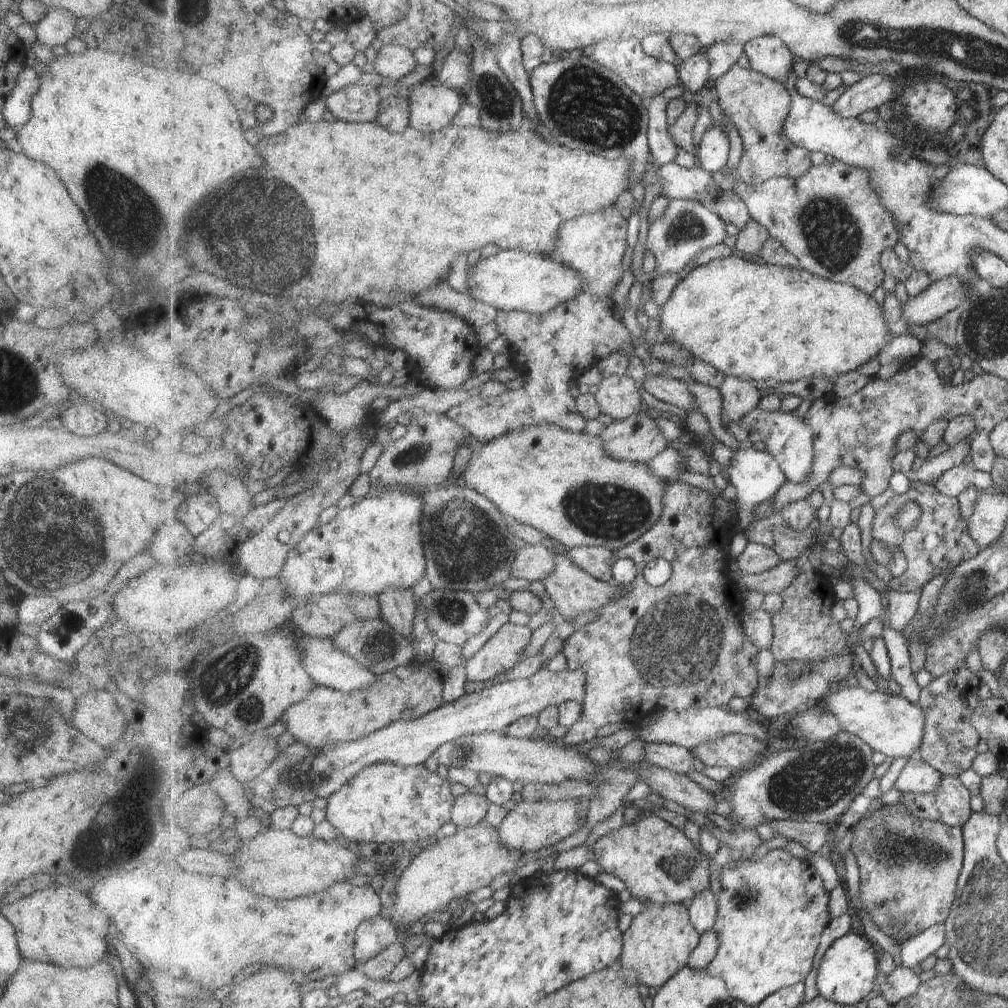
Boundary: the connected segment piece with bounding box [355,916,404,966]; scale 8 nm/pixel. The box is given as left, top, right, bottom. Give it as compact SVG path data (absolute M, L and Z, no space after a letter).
M377 916L375 920L365 920L361 927L357 928L356 960L363 966L399 940L404 940L404 937L392 921L381 916Z

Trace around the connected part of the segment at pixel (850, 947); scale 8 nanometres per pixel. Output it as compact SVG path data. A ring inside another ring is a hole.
M852 932L835 940L825 952L817 969L816 989L819 995L843 1006L855 1006L872 996L876 992L875 980L880 969L871 943L867 936Z

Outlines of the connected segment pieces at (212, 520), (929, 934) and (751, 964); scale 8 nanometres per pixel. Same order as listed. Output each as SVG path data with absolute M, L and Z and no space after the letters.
M195 493L181 506L181 522L193 534L201 534L219 521L221 513L217 498L212 493Z
M944 924L933 926L913 936L903 946L900 946L900 960L899 966L906 969L914 969L916 966L922 966L925 960L935 954L943 944L946 944L947 936L945 936Z
M773 849L759 859L743 859L742 861L743 863L731 867L728 870L722 869L722 887L718 896L718 914L714 928L717 936L720 936L720 950L717 952L716 959L709 966L708 973L711 976L723 979L728 984L729 992L732 992L732 995L737 1000L744 1002L747 1006L758 1007L768 996L775 994L778 990L803 983L805 982L805 978L809 976L811 966L813 966L813 958L817 954L817 948L819 948L819 942L821 942L821 936L823 936L823 930L829 926L829 922L832 919L831 914L829 914L831 894L825 890L823 880L821 880L821 874L815 870L813 864L809 864L809 860L795 857L785 850Z

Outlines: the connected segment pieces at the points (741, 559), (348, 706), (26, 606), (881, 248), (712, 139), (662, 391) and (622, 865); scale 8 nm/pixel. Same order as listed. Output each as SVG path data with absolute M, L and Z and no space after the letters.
M748 543L734 561L740 571L751 575L768 572L782 562L775 550L758 543Z
M413 662L410 666L401 666L393 672L379 675L379 680L369 686L369 688L361 688L351 693L343 693L339 690L317 685L315 690L311 692L308 700L295 704L293 707L281 716L279 722L287 724L287 732L294 738L295 743L305 744L310 749L323 749L327 745L335 743L351 743L362 740L391 724L421 718L437 708L443 707L443 683L435 680L431 670L423 664L419 666L418 662Z
M22 595L21 600L14 603L16 606L17 624L41 624L45 618L49 618L61 603L55 598L47 596Z
M826 159L821 165L813 165L813 168L811 168L807 174L801 176L801 178L797 178L797 180L777 177L765 182L764 184L753 186L751 184L747 184L747 182L743 182L743 180L736 179L735 184L733 185L734 187L732 188L732 191L743 200L744 204L747 204L747 208L752 219L755 220L755 222L759 222L761 226L765 226L773 238L777 238L777 240L779 240L779 242L787 248L789 253L794 254L798 260L801 260L805 270L809 270L809 272L813 272L815 276L825 278L825 280L837 283L853 284L853 286L857 286L859 290L863 290L865 294L869 294L869 296L873 296L873 294L875 294L875 290L881 287L886 276L885 272L883 272L883 268L881 267L881 256L885 250L894 248L900 249L900 233L897 230L897 225L893 222L891 212L889 212L889 210L881 204L881 196L879 196L879 192L873 188L873 184L871 184L871 176L869 176L869 172L867 172L867 170L863 170L863 168L851 168L851 166L843 164L843 162L839 159Z
M717 124L709 125L703 132L701 142L697 146L698 164L709 176L719 172L723 166L727 166L729 150L731 148L729 148L727 134Z
M648 375L643 387L647 393L671 405L677 406L683 412L700 412L695 403L695 398L687 390L687 384L679 380L669 380L665 376Z
M651 813L642 815L632 825L623 825L620 829L599 838L594 844L594 857L602 872L619 878L632 897L639 901L647 905L685 905L690 904L697 894L710 890L709 862L713 856L705 856L701 850L699 842L689 840L683 830Z

